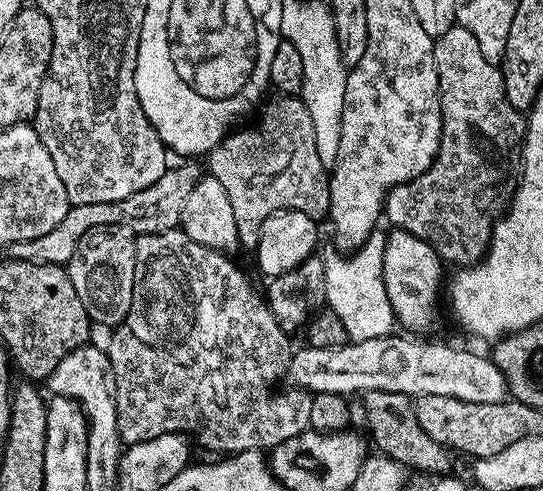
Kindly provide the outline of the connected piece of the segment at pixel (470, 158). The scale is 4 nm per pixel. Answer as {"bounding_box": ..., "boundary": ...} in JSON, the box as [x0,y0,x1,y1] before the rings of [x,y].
{"bounding_box":[383,25,526,268],"boundary":[[[459,25],[452,26],[450,32],[446,32],[441,38],[435,39],[435,44],[434,64],[438,68],[438,76],[440,77],[440,111],[442,112],[440,150],[436,153],[434,164],[430,164],[430,168],[426,168],[426,172],[422,172],[422,176],[410,180],[406,184],[398,184],[389,192],[388,199],[384,202],[383,217],[389,218],[395,229],[410,232],[414,236],[418,236],[418,240],[426,240],[426,244],[430,244],[430,248],[434,248],[434,252],[445,263],[451,264],[453,262],[453,267],[467,268],[479,262],[488,253],[488,245],[492,239],[492,228],[496,225],[496,219],[501,217],[502,208],[507,207],[514,193],[514,163],[524,145],[526,118],[521,111],[516,110],[508,103],[506,88],[504,87],[506,78],[505,75],[500,75],[499,69],[501,67],[495,62],[486,60],[486,56],[482,56],[482,52],[476,49],[472,39],[460,29]]]}

